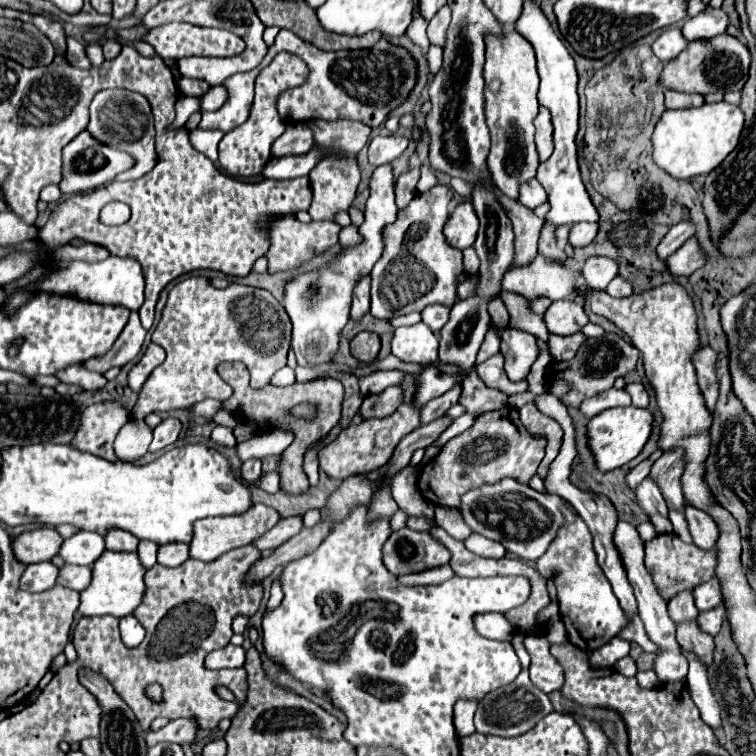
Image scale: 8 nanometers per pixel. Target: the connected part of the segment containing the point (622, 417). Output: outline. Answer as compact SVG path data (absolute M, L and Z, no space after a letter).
M626 406L626 408L610 408L600 412L588 422L588 448L594 456L596 468L600 472L610 472L614 468L624 466L632 458L636 458L646 444L652 430L652 414L648 410Z

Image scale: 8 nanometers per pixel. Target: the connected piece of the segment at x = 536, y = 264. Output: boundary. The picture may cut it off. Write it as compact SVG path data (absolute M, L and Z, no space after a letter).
M536 256L530 266L510 268L502 278L504 292L518 292L524 298L548 296L552 300L576 298L576 288L582 288L580 272L572 272L566 264Z

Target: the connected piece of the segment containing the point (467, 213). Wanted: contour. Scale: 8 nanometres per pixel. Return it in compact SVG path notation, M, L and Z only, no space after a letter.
M470 202L458 204L458 208L450 214L450 220L446 222L444 234L448 244L458 250L470 248L474 244L478 234L478 218Z

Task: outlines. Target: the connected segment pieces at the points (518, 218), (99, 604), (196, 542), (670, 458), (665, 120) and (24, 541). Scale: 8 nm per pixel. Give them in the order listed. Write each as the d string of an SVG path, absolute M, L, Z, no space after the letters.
M498 196L508 212L508 218L514 226L514 264L530 264L536 256L538 238L544 226L544 220L536 218L532 210L522 206L518 200L510 200L506 196Z
M106 550L92 566L92 582L80 592L80 616L116 616L124 618L136 610L144 594L144 574L146 570L138 562L136 552L110 552Z
M254 504L250 506L246 512L236 514L236 516L218 516L218 518L202 518L198 522L194 522L194 536L190 542L190 558L196 560L216 560L220 554L238 548L238 546L246 546L250 542L254 542L258 536L262 536L264 532L268 532L274 524L278 524L280 520L280 512L274 508L268 508L264 504Z
M676 450L676 452L662 454L654 462L654 468L648 474L648 478L654 478L658 482L658 488L662 488L662 496L666 500L668 510L680 512L684 508L684 498L682 498L682 488L680 488L682 472L684 472L682 452Z
M728 102L702 104L700 108L688 110L666 110L652 134L654 162L678 180L696 174L710 174L736 148L742 126L742 110Z
M54 528L30 530L12 540L12 552L22 564L52 560L62 546L62 538Z

